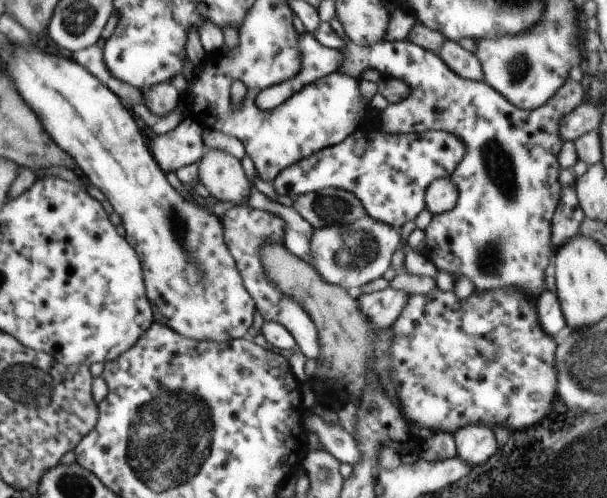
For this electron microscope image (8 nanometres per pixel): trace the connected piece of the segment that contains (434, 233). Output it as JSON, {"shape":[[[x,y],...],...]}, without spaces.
{"shape":[[[406,39],[401,41],[384,40],[381,43],[373,44],[372,46],[360,46],[355,42],[346,40],[344,48],[340,48],[338,52],[344,54],[344,60],[342,60],[342,64],[338,66],[338,72],[348,74],[348,76],[360,80],[364,70],[373,69],[377,70],[379,74],[384,77],[402,80],[402,82],[410,88],[408,98],[404,98],[402,102],[393,105],[389,104],[380,113],[379,128],[384,134],[398,136],[398,134],[402,133],[420,133],[421,131],[446,131],[454,134],[454,136],[458,136],[458,138],[462,140],[464,148],[466,148],[466,150],[464,150],[464,158],[462,158],[460,164],[458,164],[450,176],[450,180],[455,182],[456,188],[458,188],[458,200],[456,206],[447,213],[432,215],[430,224],[423,230],[426,235],[426,247],[422,253],[428,257],[430,262],[434,263],[434,266],[436,266],[440,272],[448,272],[455,281],[461,276],[466,276],[466,278],[474,284],[476,291],[480,290],[480,292],[484,292],[484,290],[498,290],[498,288],[516,288],[516,290],[522,290],[526,296],[530,296],[530,298],[534,298],[536,301],[540,297],[540,294],[542,294],[543,289],[546,288],[544,282],[546,268],[548,268],[552,256],[555,255],[555,252],[552,252],[552,240],[550,240],[550,234],[552,232],[551,220],[553,219],[554,212],[556,212],[556,208],[558,208],[562,192],[562,185],[558,182],[559,169],[561,168],[558,162],[558,154],[560,154],[560,150],[562,150],[562,146],[564,146],[564,140],[560,138],[560,120],[562,120],[566,114],[570,114],[572,110],[576,110],[578,106],[584,103],[585,92],[582,88],[582,84],[568,78],[558,89],[558,92],[556,92],[546,104],[543,104],[540,108],[528,111],[522,110],[522,108],[518,108],[518,106],[514,106],[512,102],[508,102],[504,96],[497,90],[494,90],[491,86],[488,86],[484,81],[475,81],[458,76],[446,66],[446,63],[437,55],[437,53],[424,50],[417,44],[408,42]]]}

